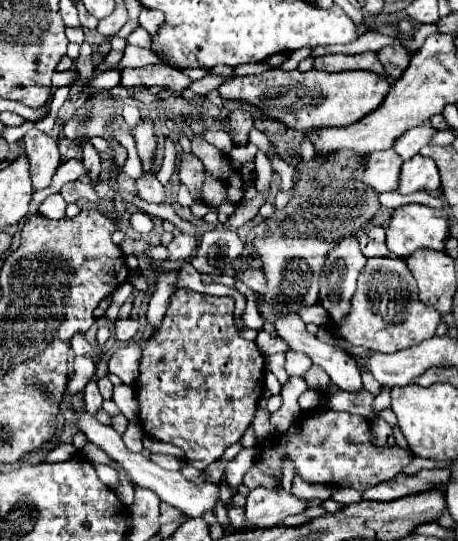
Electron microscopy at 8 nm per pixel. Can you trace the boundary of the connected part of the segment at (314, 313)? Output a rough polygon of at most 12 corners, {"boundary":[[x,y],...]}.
{"boundary":[[321,304],[305,306],[299,316],[305,324],[325,324],[327,312]]}

